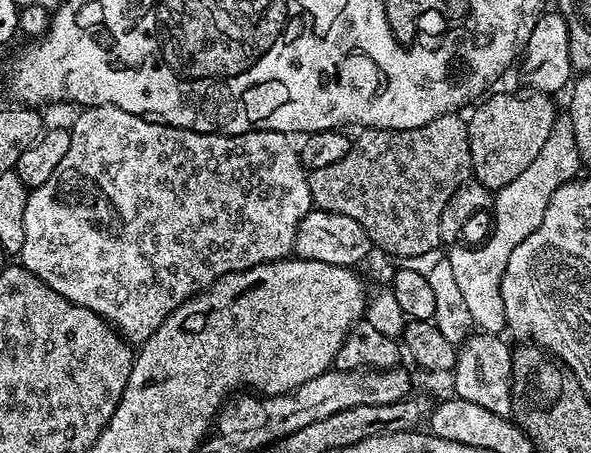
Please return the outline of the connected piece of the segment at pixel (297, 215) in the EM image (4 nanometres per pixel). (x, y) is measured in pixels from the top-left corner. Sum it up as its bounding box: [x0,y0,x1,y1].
[18,106,312,344]

